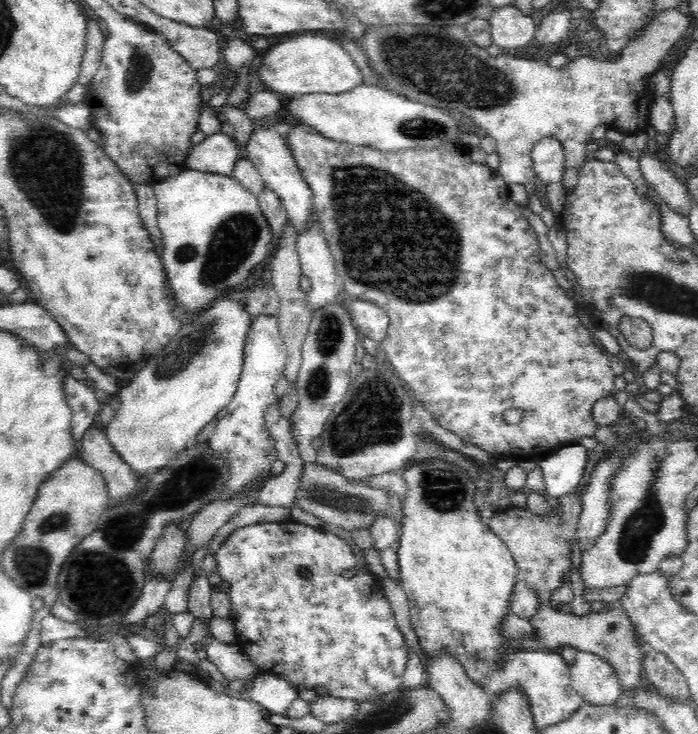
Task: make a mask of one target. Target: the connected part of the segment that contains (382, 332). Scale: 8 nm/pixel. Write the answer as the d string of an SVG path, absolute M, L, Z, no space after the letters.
M348 300L346 302L353 324L358 330L381 344L387 334L390 320L384 308L366 300Z

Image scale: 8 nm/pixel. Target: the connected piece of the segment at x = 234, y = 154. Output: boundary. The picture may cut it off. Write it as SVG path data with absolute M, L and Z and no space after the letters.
M218 131L190 148L185 165L198 172L233 176L236 161L242 156L244 152L233 138Z

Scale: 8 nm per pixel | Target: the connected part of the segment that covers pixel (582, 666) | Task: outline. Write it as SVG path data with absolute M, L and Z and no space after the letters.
M577 651L570 667L570 684L584 701L596 706L612 705L622 694L615 669L593 652Z

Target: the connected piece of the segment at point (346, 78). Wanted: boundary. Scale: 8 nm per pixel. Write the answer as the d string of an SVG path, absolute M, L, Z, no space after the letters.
M302 34L269 46L268 53L261 58L257 74L267 90L289 97L310 93L340 94L363 84L362 71L352 56L336 41L314 34Z

